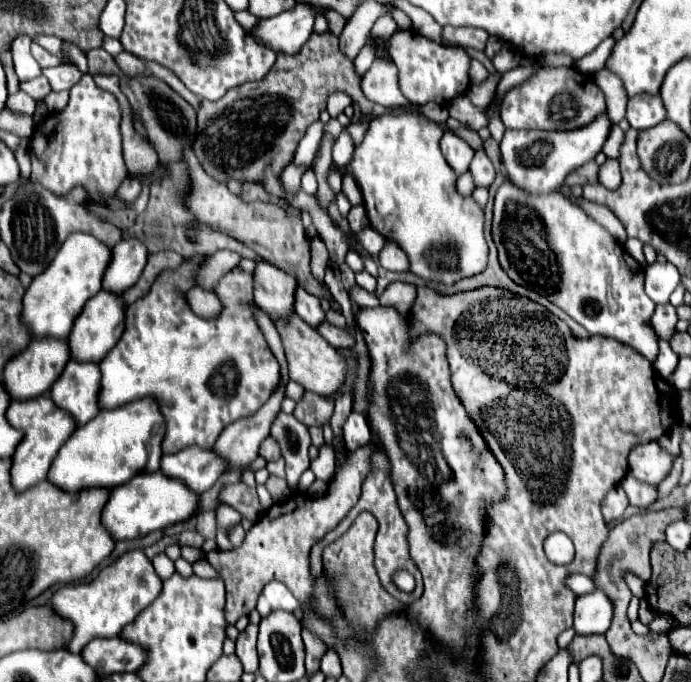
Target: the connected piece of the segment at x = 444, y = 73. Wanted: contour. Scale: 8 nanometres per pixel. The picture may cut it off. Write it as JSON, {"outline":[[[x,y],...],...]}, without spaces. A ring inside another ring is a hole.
{"outline":[[[396,30],[388,40],[388,52],[400,70],[400,90],[410,104],[422,106],[428,102],[448,104],[452,98],[464,94],[470,86],[468,68],[470,58],[462,48],[440,46],[414,30]]]}

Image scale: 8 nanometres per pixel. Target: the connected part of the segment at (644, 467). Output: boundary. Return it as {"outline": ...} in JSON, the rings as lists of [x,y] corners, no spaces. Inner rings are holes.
{"outline":[[[656,442],[640,444],[630,452],[630,458],[628,458],[630,474],[642,482],[660,484],[668,476],[672,460],[674,458],[662,452],[662,448],[658,448]]]}

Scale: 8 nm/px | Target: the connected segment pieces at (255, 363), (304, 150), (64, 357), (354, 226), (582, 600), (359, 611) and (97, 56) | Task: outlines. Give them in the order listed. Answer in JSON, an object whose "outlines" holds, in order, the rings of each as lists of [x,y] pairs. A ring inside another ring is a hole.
{"outlines":[[[[192,256],[186,258],[178,268],[160,272],[150,292],[126,308],[126,332],[122,340],[100,362],[100,408],[118,408],[144,396],[154,396],[160,402],[162,414],[166,416],[166,440],[162,446],[164,454],[180,452],[188,446],[210,450],[220,432],[234,420],[240,420],[242,416],[252,416],[252,412],[256,412],[272,396],[280,380],[278,362],[274,360],[274,354],[270,352],[264,334],[254,318],[252,274],[248,274],[246,282],[246,272],[242,268],[234,268],[218,280],[214,292],[222,302],[222,310],[216,318],[204,320],[190,310],[184,296],[190,288],[196,286],[196,268],[200,268],[202,262],[204,256]]],[[[316,120],[314,124],[310,126],[318,126],[318,130],[308,130],[296,150],[296,156],[294,156],[294,164],[306,164],[310,166],[312,160],[314,160],[314,154],[320,146],[320,140],[322,140],[322,134],[324,134],[324,126],[320,120]]],[[[32,338],[28,348],[22,350],[18,356],[14,356],[6,368],[4,368],[4,386],[8,394],[16,400],[30,400],[36,398],[52,388],[52,384],[58,380],[62,370],[66,368],[70,360],[70,346],[68,340],[56,340],[56,338]]],[[[352,206],[350,214],[348,214],[348,222],[350,222],[350,230],[354,234],[358,234],[360,230],[364,230],[368,226],[368,216],[364,206]]],[[[596,588],[590,594],[576,598],[574,630],[576,634],[606,634],[614,616],[612,600]]],[[[362,512],[356,518],[354,526],[344,536],[329,544],[323,552],[324,574],[332,584],[332,594],[336,594],[342,608],[346,608],[350,622],[358,624],[366,632],[372,632],[376,628],[376,622],[384,620],[386,616],[402,612],[402,604],[398,604],[378,582],[372,552],[377,530],[378,524],[374,516],[369,512]]],[[[98,48],[98,50],[88,50],[88,68],[90,74],[106,74],[106,68],[118,68],[118,66],[106,50]]]]}

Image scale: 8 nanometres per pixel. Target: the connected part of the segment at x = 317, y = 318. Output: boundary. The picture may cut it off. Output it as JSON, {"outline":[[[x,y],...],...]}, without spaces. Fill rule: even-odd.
{"outline":[[[298,288],[298,308],[296,308],[296,314],[306,324],[310,324],[312,328],[318,328],[326,320],[324,310],[320,308],[320,300],[316,296],[308,294],[304,288]]]}

